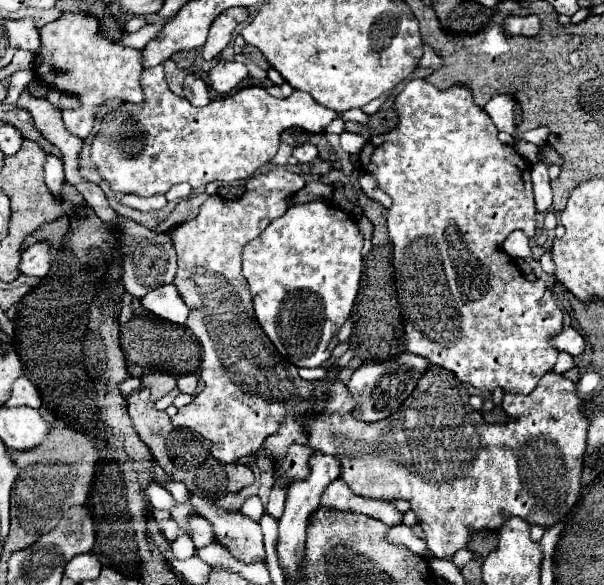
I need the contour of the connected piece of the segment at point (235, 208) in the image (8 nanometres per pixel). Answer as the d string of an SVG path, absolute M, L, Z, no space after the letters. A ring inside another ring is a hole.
M278 166L266 174L252 178L246 192L238 200L210 198L202 204L200 214L172 228L172 242L178 254L176 288L190 306L186 326L192 330L202 346L202 372L204 388L194 400L178 410L172 418L174 426L190 428L212 442L212 456L222 464L232 464L238 458L254 454L262 440L280 430L284 416L296 414L308 424L308 446L324 454L332 454L342 464L342 478L360 496L368 498L404 498L418 516L418 524L426 534L430 552L436 558L450 560L452 554L466 546L474 530L498 530L506 516L520 516L528 522L550 526L562 520L580 496L582 454L586 446L588 418L578 410L580 398L576 384L560 374L548 374L526 396L504 394L502 410L512 418L506 426L488 424L478 410L468 404L468 388L458 376L446 368L430 366L418 380L414 394L386 420L368 424L352 418L352 398L342 380L316 380L308 382L298 376L298 368L280 356L268 340L254 316L252 296L246 278L240 270L242 246L254 240L272 220L286 212L286 198L304 188L304 178ZM324 402L322 412L316 406Z

